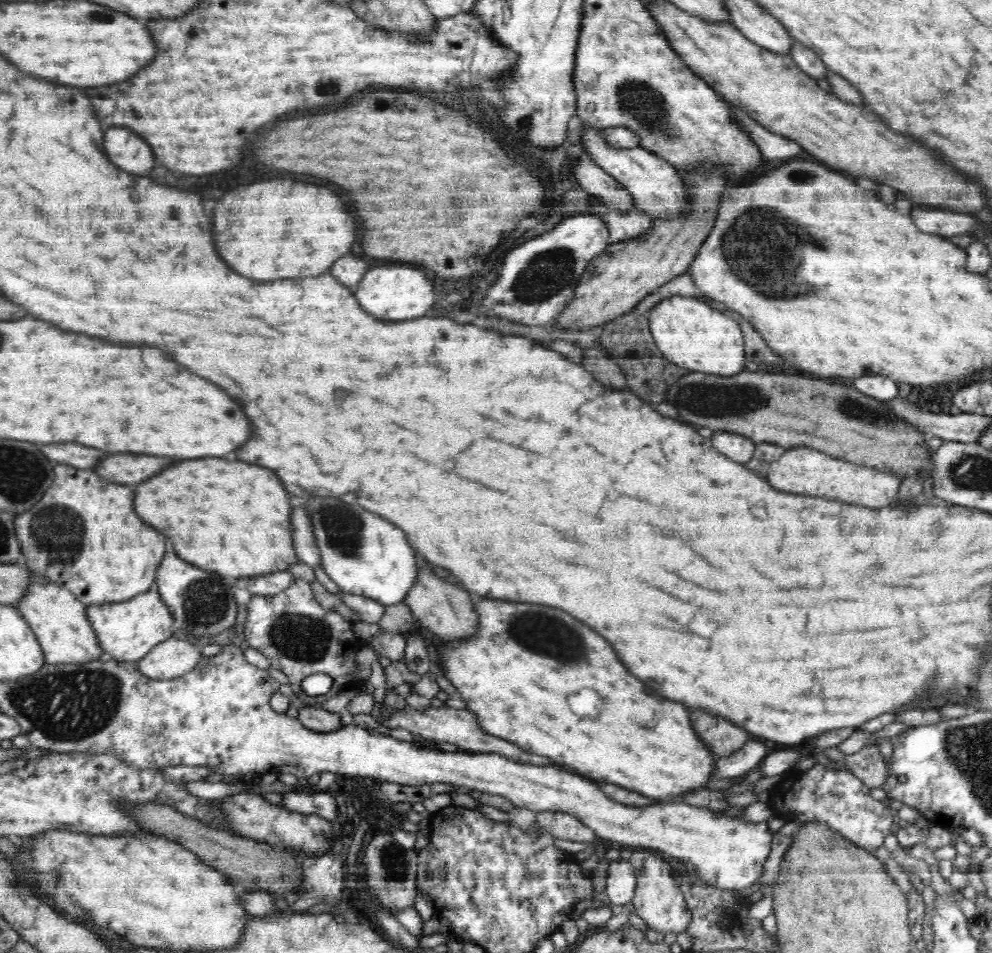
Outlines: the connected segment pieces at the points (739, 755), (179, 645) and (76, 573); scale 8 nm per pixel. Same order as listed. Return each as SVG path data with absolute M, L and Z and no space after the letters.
M748 740L747 744L730 757L719 759L716 762L716 780L726 780L726 778L736 778L743 776L750 770L755 770L766 758L767 747L765 742Z
M171 636L157 644L137 663L144 676L166 680L168 677L184 676L202 658L202 652L194 647L191 639L187 637L180 640Z
M68 464L54 468L54 482L44 496L28 510L15 515L15 535L25 562L35 573L67 588L86 605L130 600L146 592L157 577L157 570L166 552L166 536L146 526L132 510L134 490L122 484L110 484L92 470L80 470Z

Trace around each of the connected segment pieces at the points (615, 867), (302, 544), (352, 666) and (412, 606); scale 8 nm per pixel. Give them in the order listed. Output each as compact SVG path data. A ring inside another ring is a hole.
M621 858L609 861L605 891L611 906L628 905L637 887L637 878L632 863Z
M292 508L290 522L292 522L292 546L298 560L312 568L321 568L320 551L316 546L315 534L312 534L312 524L308 520L306 510Z
M296 579L285 591L272 596L253 595L247 604L247 623L244 629L244 638L252 647L259 650L270 659L271 666L278 671L282 671L290 680L292 691L300 699L304 707L321 709L326 700L332 696L348 692L352 688L358 688L360 693L370 691L369 680L364 680L368 676L368 664L364 664L364 646L366 642L356 636L356 628L352 628L354 622L346 620L340 612L326 609L320 605L314 596L311 584ZM323 673L332 677L333 686L326 694L318 696L308 696L302 690L304 678L312 674Z
M421 560L418 562L418 567L420 568L418 582L414 584L403 600L416 619L416 627L428 628L449 644L470 642L476 638L476 634L480 630L479 615L476 611L476 602L472 600L466 589L439 578L430 568L431 564Z

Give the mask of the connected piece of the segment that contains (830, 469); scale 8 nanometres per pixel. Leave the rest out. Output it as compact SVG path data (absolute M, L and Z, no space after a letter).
M790 448L776 462L770 464L768 482L772 484L772 488L782 492L822 496L828 500L840 500L868 508L882 508L894 502L902 480L896 480L896 476L888 476L888 472L876 472L874 468L864 468L824 456L824 452L816 452L812 448Z

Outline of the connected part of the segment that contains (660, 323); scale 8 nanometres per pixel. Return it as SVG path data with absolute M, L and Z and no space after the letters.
M674 295L658 302L647 316L650 332L662 356L680 368L690 372L706 372L709 375L732 376L738 375L745 369L745 342L743 332L736 320L728 315L712 309L710 305L696 297Z

